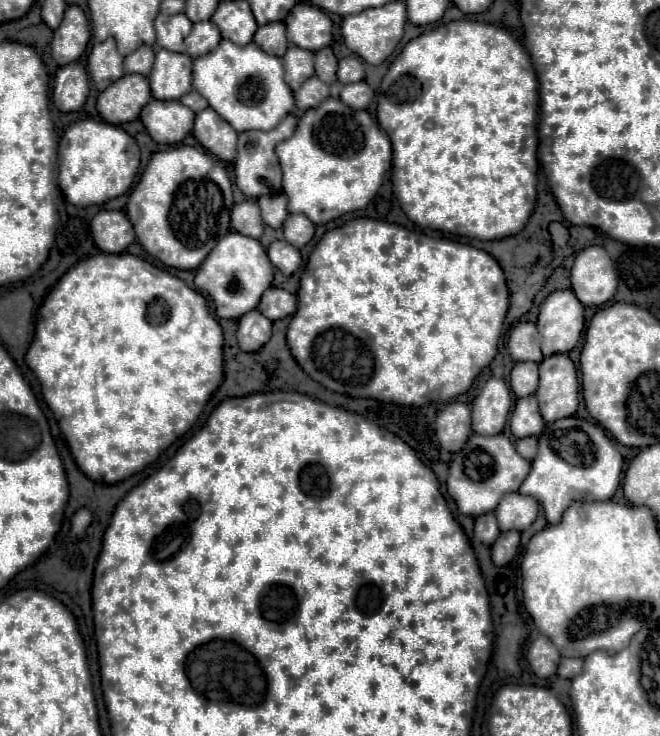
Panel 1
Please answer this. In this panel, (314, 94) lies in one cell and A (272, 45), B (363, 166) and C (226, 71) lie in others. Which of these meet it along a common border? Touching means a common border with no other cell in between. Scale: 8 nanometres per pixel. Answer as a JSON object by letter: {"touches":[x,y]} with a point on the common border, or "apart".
{"A":"apart","B":{"touches":[315,105]},"C":{"touches":[294,101]}}

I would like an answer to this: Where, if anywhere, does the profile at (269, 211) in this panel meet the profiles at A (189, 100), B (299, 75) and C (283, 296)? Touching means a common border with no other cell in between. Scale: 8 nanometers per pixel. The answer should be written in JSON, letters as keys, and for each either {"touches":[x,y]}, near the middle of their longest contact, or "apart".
{"A":"apart","B":"apart","C":"apart"}

